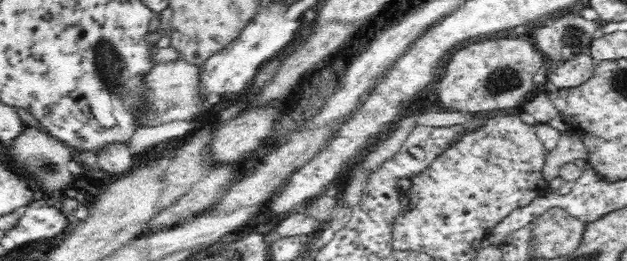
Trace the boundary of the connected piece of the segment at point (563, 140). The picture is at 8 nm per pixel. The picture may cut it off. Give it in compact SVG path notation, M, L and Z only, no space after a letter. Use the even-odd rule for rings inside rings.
M564 134L559 139L554 150L547 154L542 174L546 182L559 176L559 168L566 163L573 163L577 159L588 160L587 150L583 141L574 135Z

